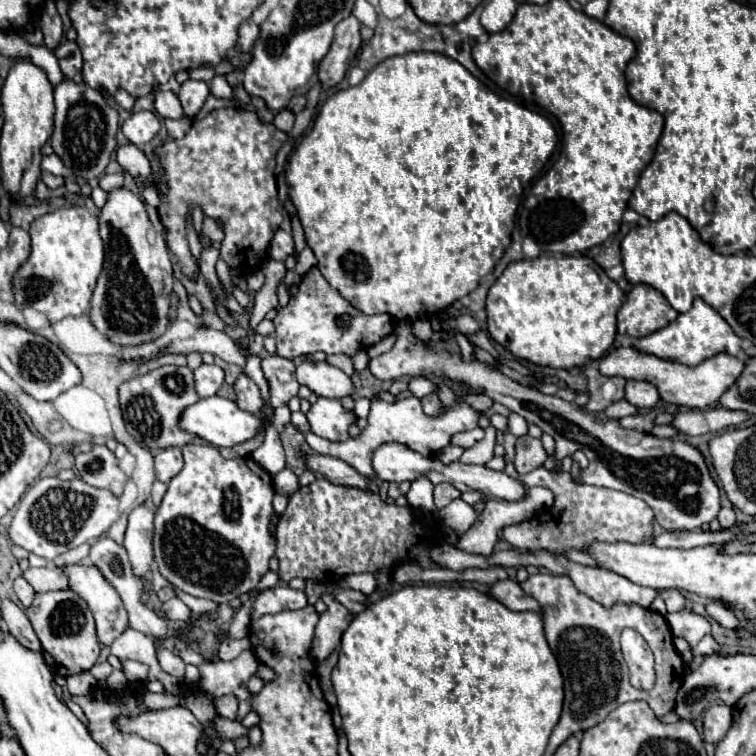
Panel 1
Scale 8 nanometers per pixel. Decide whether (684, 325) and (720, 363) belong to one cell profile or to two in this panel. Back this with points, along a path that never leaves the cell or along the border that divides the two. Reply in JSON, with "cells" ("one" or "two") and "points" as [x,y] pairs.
{"cells":"two","points":[[683,364],[698,366],[703,360],[707,360],[707,358],[711,358],[711,356],[721,352],[727,352],[731,356],[743,356]]}

